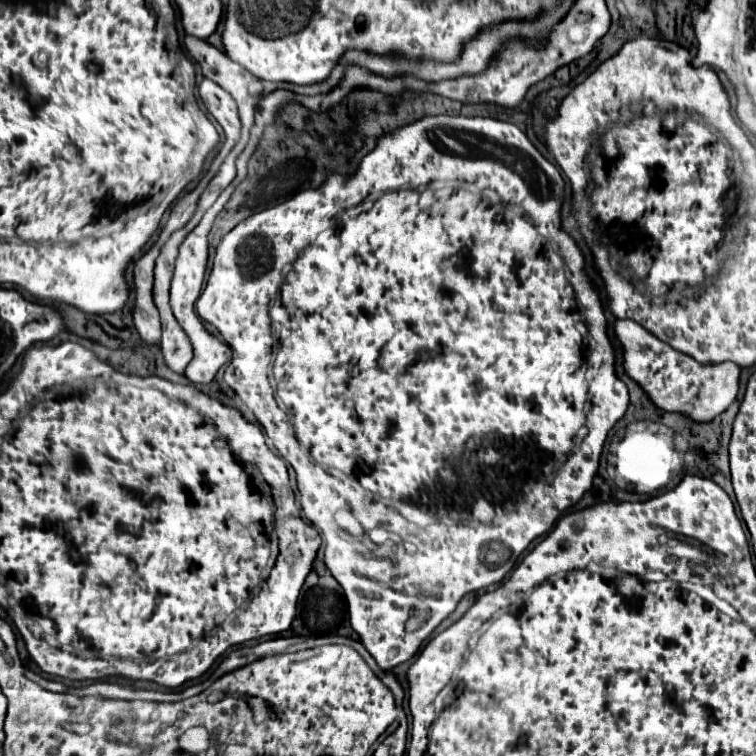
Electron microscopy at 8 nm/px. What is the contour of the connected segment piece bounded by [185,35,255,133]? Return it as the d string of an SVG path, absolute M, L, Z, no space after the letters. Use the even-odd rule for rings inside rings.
M187 35L185 49L201 65L203 77L215 81L235 99L241 117L241 127L245 127L247 133L253 127L253 113L255 113L255 97L247 91L247 85L253 79L253 75L203 39L193 39L191 35Z

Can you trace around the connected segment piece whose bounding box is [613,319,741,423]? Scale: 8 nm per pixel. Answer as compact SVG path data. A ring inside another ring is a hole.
M617 319L613 323L613 331L623 349L625 375L639 383L639 387L649 395L655 407L669 413L685 415L695 423L711 423L735 401L741 373L735 363L721 363L721 367L701 367L701 363L693 363L689 355L681 355L679 351L673 351L673 347L669 347L667 343L653 339L649 331L629 319ZM633 331L641 333L633 337Z

